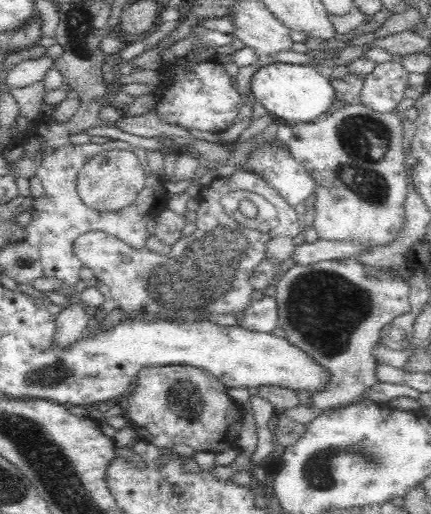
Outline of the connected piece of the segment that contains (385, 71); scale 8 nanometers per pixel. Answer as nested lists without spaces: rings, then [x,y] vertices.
[[[391,60],[376,64],[369,75],[363,76],[361,103],[381,113],[395,111],[397,104],[405,98],[409,74],[401,62]]]

